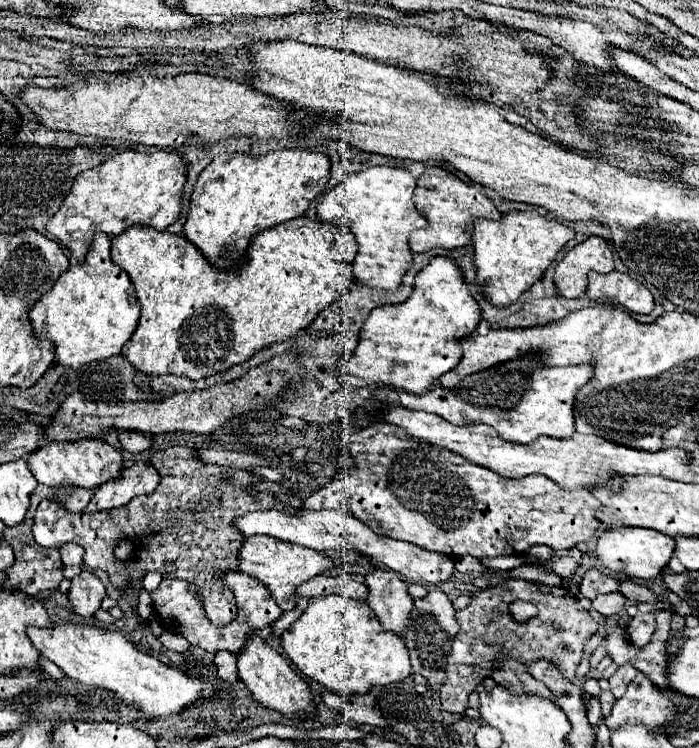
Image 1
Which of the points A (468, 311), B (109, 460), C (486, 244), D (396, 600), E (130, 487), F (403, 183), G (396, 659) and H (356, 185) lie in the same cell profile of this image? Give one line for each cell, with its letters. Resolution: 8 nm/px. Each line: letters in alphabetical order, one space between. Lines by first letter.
A
B
C
D
E
F H
G

